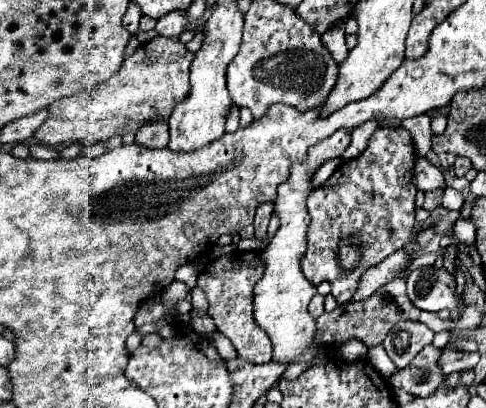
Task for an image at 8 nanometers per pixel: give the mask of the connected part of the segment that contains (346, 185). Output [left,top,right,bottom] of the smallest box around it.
[301,128,417,304]

